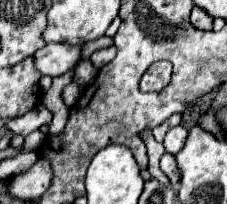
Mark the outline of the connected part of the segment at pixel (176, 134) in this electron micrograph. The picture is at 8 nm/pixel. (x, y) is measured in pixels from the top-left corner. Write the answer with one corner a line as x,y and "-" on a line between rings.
174,126
174,128
170,128
168,132
166,132
166,136
164,136
164,148
166,148
166,152
170,152
170,154
178,154
180,150
182,150
182,146
184,146
184,142
186,142
186,136
188,136
188,130
184,128
184,126

